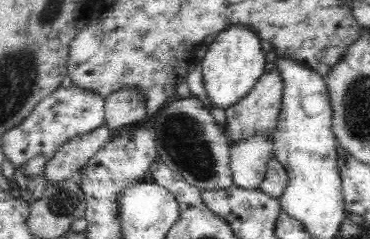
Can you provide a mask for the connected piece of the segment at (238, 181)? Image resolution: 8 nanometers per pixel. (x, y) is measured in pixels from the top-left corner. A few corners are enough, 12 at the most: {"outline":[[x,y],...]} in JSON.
{"outline":[[271,137],[230,145],[234,184],[259,189]]}

